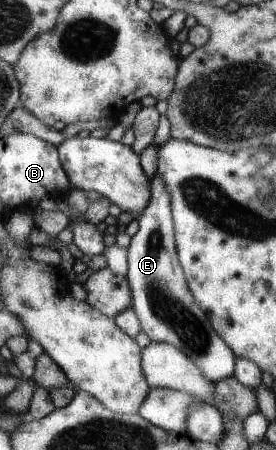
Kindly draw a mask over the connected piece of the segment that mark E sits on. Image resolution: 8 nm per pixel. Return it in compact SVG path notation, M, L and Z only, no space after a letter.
M157 171L150 177L150 183L151 203L137 220L137 232L127 246L125 279L130 287L130 306L139 320L140 329L151 342L171 344L187 355L211 383L215 383L234 373L235 355L194 299L182 264L178 262L168 185Z

